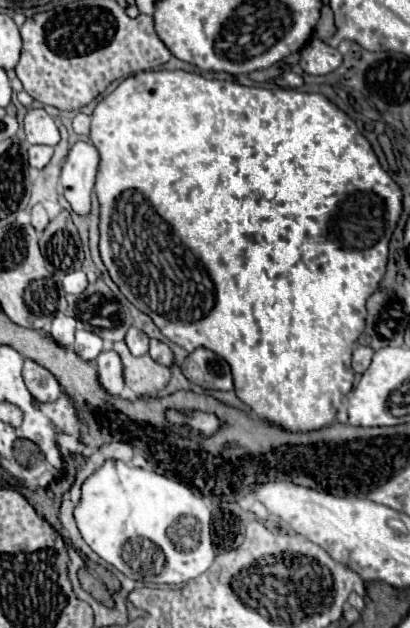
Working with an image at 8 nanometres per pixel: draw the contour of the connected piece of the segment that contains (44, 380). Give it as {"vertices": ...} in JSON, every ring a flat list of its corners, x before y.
{"vertices":[[28,358,24,360,24,382,32,396,40,402,52,402,62,394,62,386,54,378,54,374,50,374,44,366]]}

